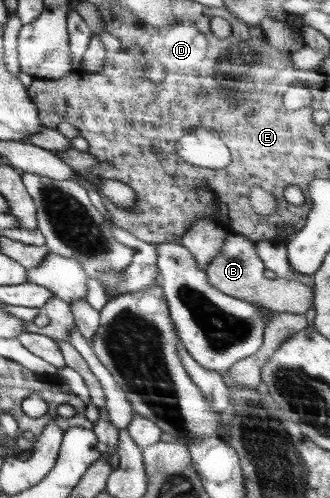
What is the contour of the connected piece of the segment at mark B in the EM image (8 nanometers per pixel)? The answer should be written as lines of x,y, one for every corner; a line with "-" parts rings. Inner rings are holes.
232,230
228,231
219,255
209,263
206,276
210,279
211,286
217,287
223,294
229,294
245,302
261,304
275,312
305,314
314,305
313,291
309,286
285,278
266,278
263,275
264,269
264,263
256,254
254,242

